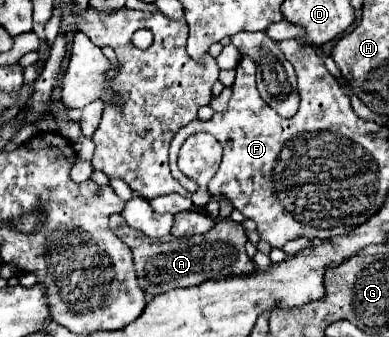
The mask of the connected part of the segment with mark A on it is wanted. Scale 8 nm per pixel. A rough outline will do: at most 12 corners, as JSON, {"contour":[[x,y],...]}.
{"contour":[[111,216],[133,250],[141,288],[157,296],[209,278],[251,274],[245,228],[149,242]]}

